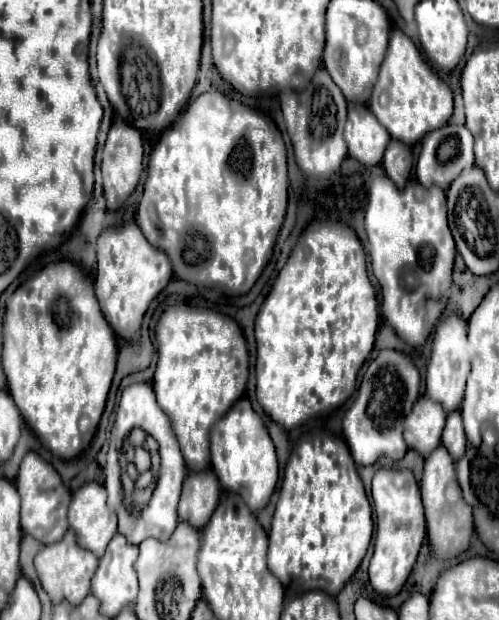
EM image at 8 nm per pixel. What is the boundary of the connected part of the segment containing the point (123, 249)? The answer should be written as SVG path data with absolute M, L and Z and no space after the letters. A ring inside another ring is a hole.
M134 221L120 227L108 227L98 237L98 265L96 265L96 297L102 313L116 335L138 341L142 317L150 301L166 287L172 277L170 259L162 249L156 249L142 235Z

